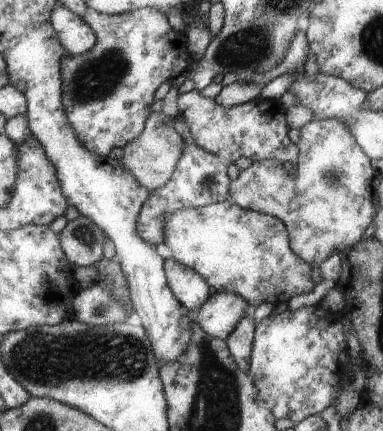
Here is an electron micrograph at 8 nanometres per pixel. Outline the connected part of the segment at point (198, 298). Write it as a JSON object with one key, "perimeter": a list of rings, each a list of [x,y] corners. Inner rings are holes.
{"perimeter":[[[169,257],[166,260],[166,275],[171,291],[188,310],[196,312],[209,299],[208,280],[188,265]]]}

